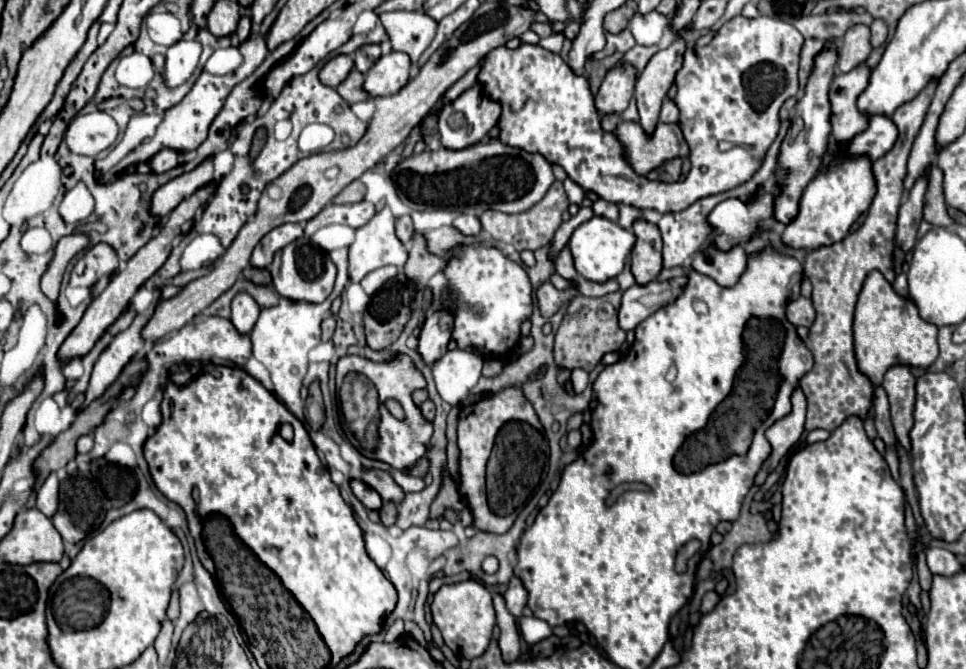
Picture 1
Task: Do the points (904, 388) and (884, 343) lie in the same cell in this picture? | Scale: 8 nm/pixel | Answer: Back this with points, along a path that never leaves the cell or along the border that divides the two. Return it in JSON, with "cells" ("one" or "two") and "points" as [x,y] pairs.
{"cells":"two","points":[[882,385],[884,374],[892,366],[904,365],[911,367]]}

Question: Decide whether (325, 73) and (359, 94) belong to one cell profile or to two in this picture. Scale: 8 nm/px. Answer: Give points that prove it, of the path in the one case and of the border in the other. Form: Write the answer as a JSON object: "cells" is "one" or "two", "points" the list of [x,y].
{"cells":"two","points":[[336,89],[344,80],[346,80],[348,74],[350,74],[350,72],[355,67]]}

